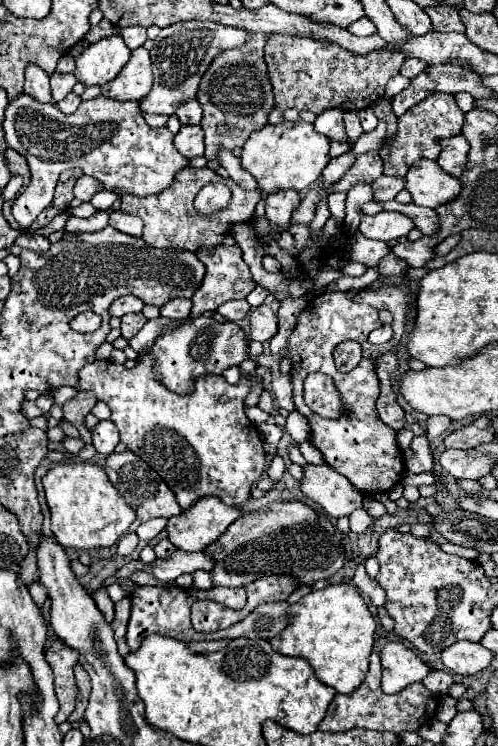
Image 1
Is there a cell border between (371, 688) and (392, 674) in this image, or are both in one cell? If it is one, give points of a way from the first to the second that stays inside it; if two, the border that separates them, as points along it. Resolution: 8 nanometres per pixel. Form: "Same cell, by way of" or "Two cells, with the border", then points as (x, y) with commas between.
Two cells, with the border (380, 651), (382, 664), (381, 688), (387, 694), (398, 694), (399, 692), (402, 692), (406, 687), (409, 687), (410, 685), (422, 683)

